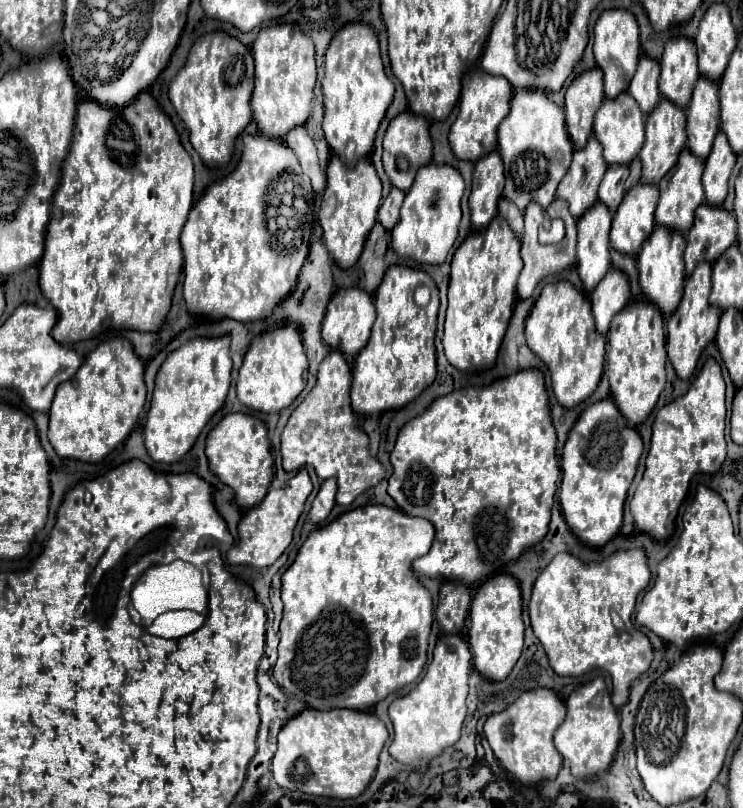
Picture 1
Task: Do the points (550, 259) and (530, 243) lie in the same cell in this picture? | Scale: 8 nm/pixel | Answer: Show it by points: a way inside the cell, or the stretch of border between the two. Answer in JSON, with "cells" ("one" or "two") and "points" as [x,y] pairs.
{"cells":"one","points":[[539,254]]}

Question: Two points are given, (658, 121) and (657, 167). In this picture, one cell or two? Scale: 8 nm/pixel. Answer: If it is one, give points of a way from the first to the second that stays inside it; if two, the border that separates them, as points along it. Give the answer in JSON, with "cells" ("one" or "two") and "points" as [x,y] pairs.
{"cells":"one","points":[[659,154]]}

